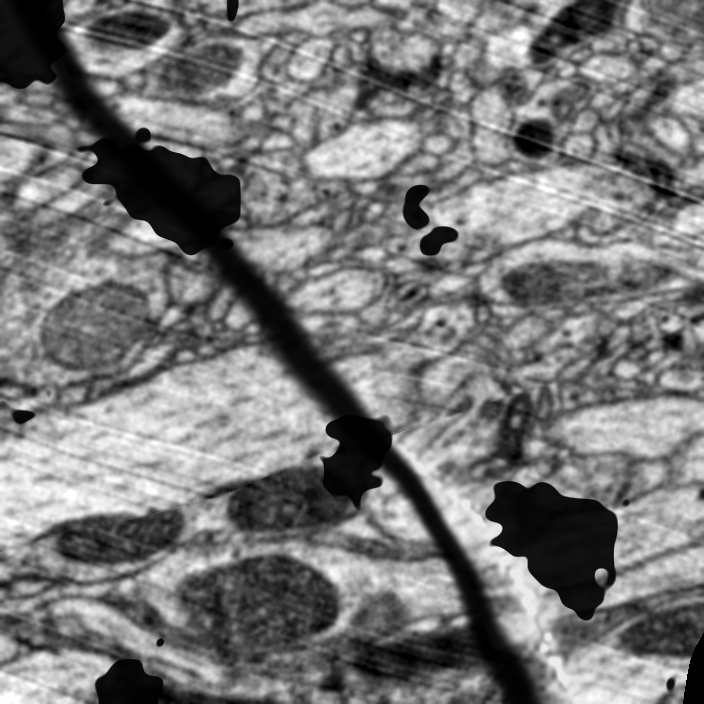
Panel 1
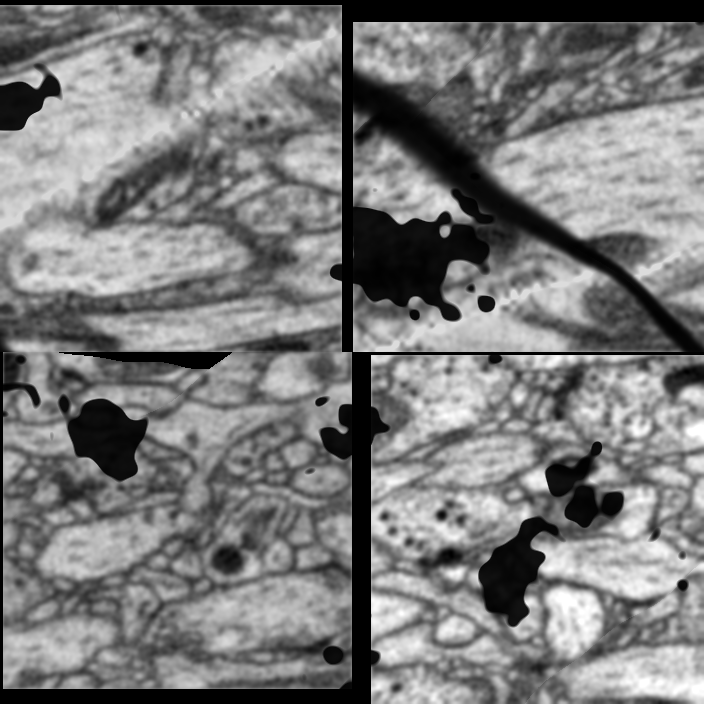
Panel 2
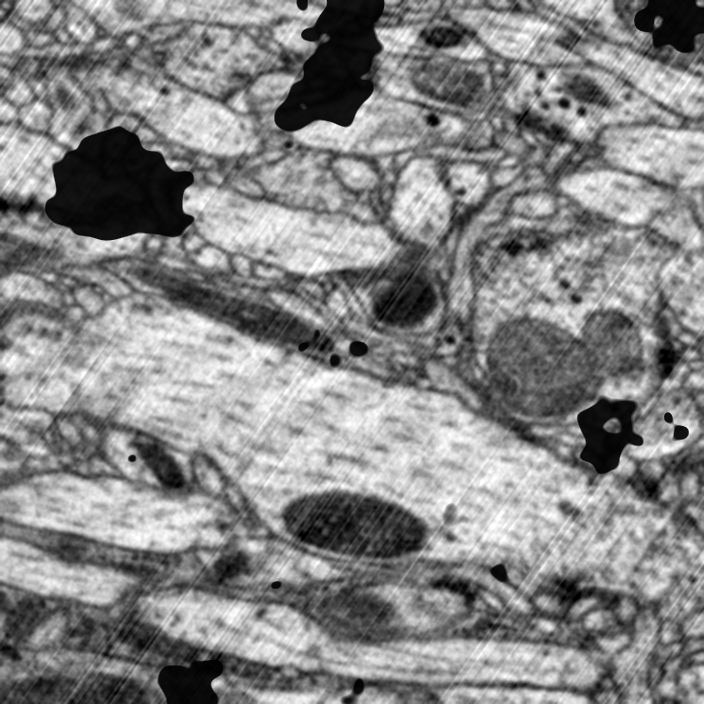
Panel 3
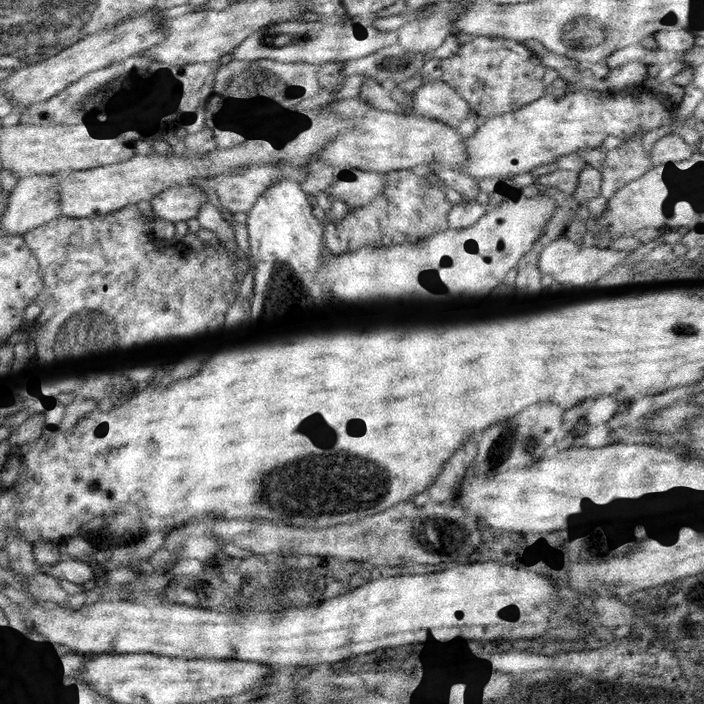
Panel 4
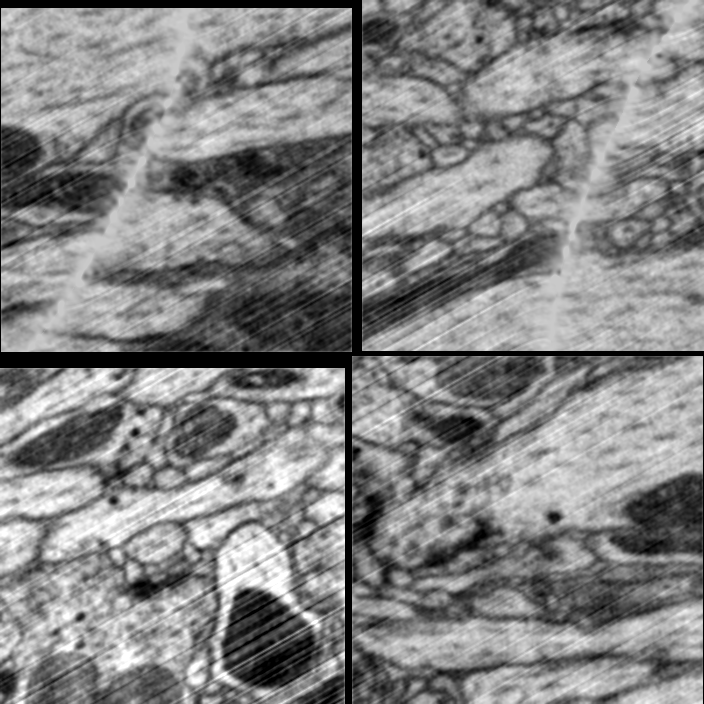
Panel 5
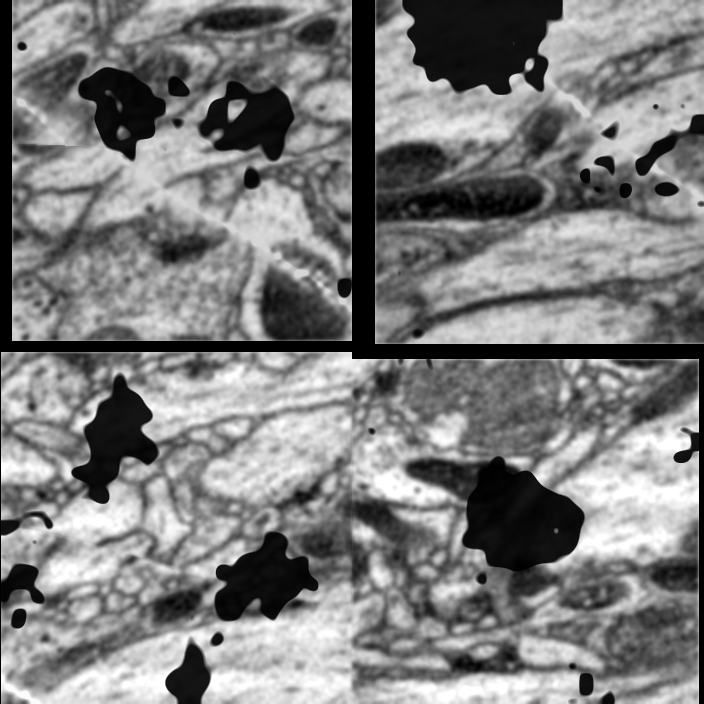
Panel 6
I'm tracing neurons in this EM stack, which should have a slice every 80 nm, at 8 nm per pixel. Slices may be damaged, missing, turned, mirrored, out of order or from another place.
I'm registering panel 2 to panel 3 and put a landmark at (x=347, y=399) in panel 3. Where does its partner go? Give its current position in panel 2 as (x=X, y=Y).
(x=629, y=140)

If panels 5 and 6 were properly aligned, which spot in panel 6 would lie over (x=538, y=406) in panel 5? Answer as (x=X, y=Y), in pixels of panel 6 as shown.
(x=565, y=452)

